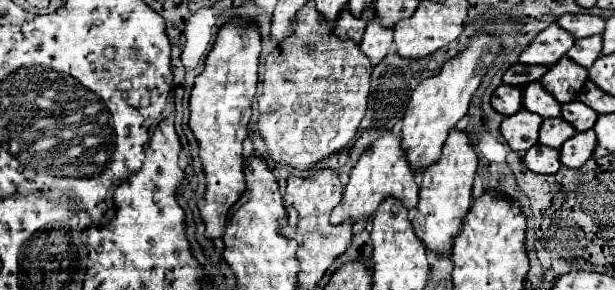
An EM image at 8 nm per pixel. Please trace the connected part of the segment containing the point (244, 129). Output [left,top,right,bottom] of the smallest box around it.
[188,18,260,238]

